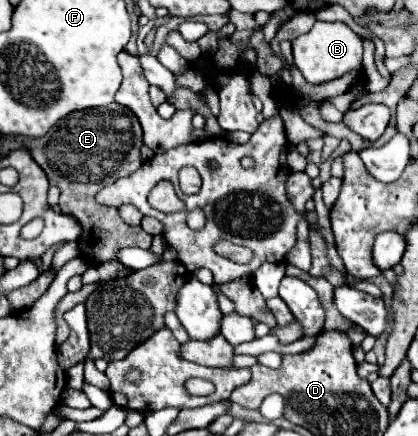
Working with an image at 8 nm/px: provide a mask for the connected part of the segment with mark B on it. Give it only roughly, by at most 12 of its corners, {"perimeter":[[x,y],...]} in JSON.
{"perimeter":[[316,21],[292,41],[308,83],[362,67],[362,41],[344,23]]}

